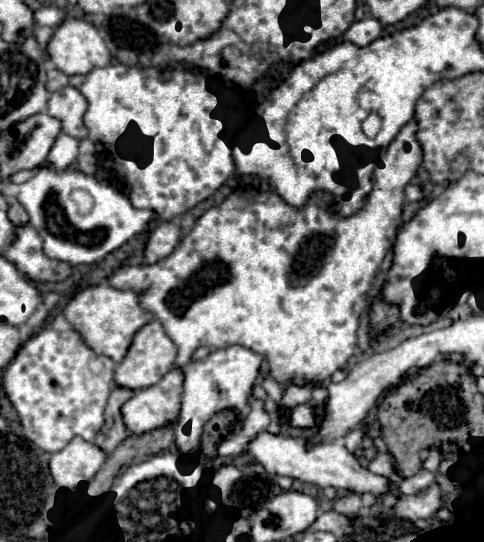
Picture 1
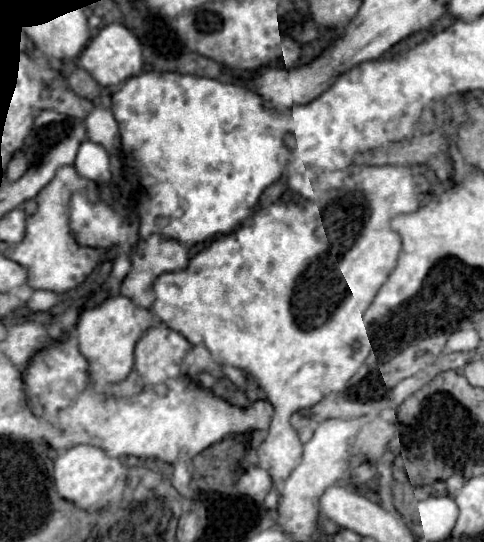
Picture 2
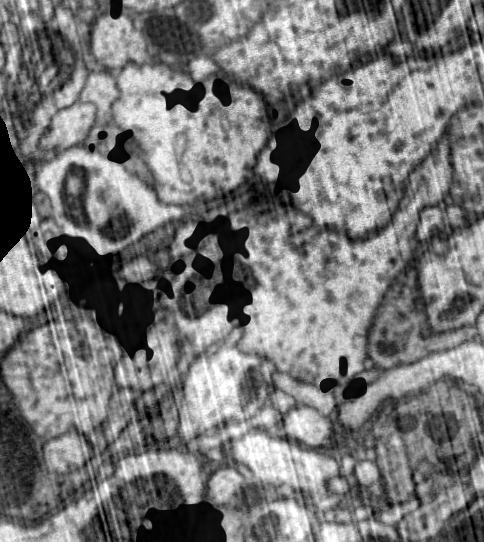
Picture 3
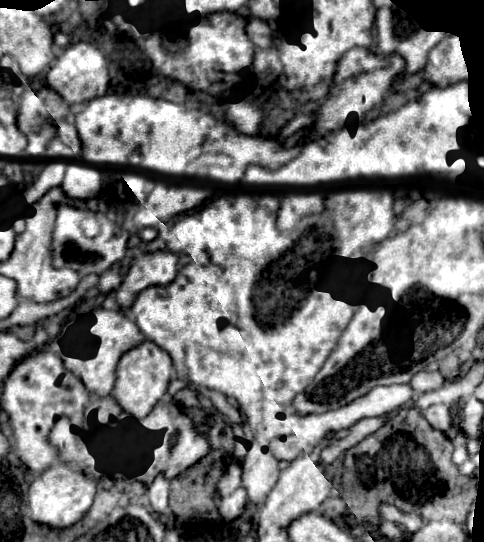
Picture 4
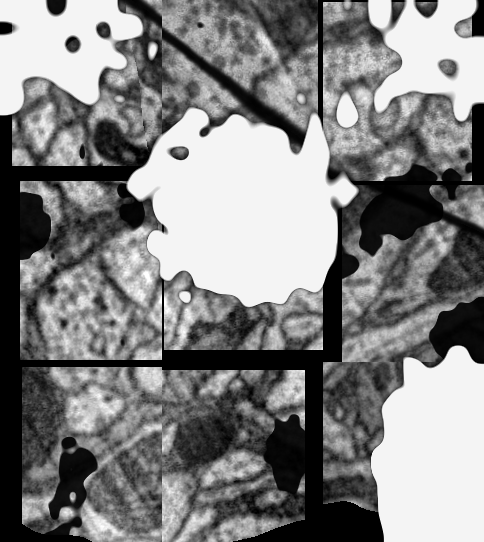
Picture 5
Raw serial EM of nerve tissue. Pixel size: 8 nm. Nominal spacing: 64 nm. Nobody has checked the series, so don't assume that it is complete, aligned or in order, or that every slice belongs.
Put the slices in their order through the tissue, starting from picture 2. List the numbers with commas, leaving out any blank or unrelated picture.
2, 4, 5, 1, 3

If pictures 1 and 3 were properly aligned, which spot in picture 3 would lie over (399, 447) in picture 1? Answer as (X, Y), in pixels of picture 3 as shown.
(396, 467)

